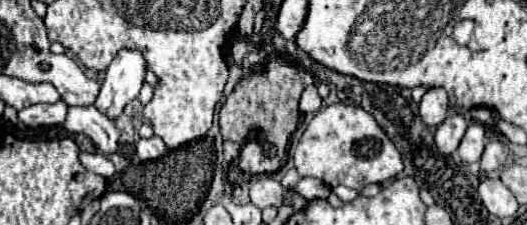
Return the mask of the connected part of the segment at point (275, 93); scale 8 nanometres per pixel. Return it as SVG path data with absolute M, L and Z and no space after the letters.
M281 55L269 57L265 71L243 77L223 103L219 111L219 131L223 141L245 141L255 133L263 133L261 137L273 143L279 155L287 153L289 137L299 121L299 95L303 93L303 87L309 85L313 85L313 77L307 71Z

